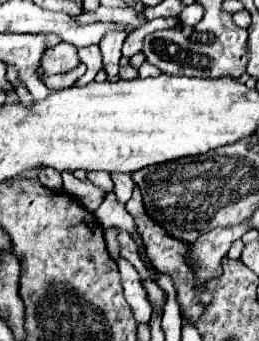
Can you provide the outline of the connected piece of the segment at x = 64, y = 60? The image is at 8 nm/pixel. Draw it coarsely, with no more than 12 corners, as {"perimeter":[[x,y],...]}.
{"perimeter":[[58,43],[42,55],[44,75],[68,73],[80,65],[78,49]]}

